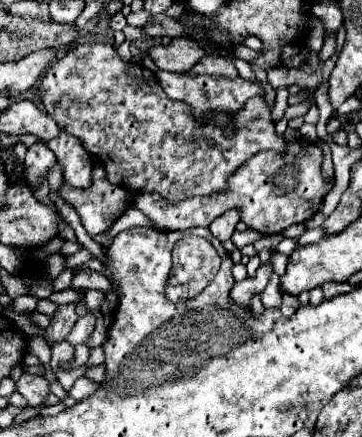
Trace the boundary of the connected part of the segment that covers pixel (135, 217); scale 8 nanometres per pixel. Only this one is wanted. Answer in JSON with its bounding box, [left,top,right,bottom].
[109,206,155,237]

